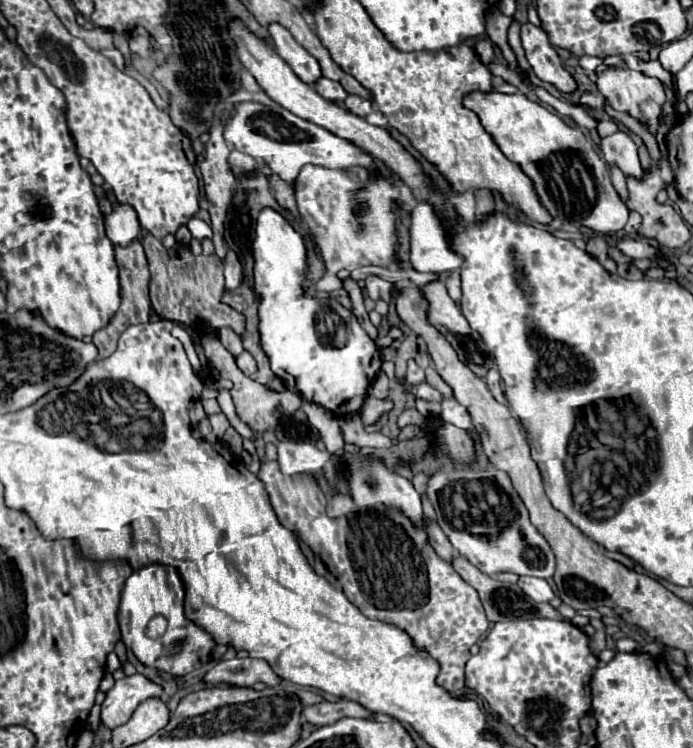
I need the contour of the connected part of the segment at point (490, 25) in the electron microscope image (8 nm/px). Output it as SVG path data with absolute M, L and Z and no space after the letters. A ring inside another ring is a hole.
M497 8L489 10L489 14L487 14L487 36L493 42L497 42L497 46L503 52L503 56L507 58L509 66L515 70L517 68L517 60L515 60L515 56L511 52L511 46L507 44L507 30L509 30L509 26L511 26L511 18L509 16L501 14Z

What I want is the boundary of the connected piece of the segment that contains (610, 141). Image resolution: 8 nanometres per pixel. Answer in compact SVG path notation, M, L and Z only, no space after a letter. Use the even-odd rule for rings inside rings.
M615 132L601 140L601 152L605 160L617 166L625 176L643 180L643 168L639 164L637 146L625 132Z

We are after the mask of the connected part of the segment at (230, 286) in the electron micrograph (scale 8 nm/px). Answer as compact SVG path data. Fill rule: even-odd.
M231 250L227 252L223 262L225 262L225 290L235 290L243 280L241 264L239 264L235 252L231 252Z

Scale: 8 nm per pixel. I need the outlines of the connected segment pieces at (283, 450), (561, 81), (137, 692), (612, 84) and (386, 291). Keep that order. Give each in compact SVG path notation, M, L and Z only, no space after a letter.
M279 442L277 444L277 464L283 474L299 472L319 472L331 458L329 452L317 450L311 442Z
M533 24L521 26L521 40L525 56L539 80L553 84L563 94L571 94L577 90L575 78L565 70L561 58L549 42L549 36L541 28Z
M141 674L125 676L115 682L115 686L107 692L103 704L101 704L101 720L103 726L109 730L125 724L133 710L137 708L139 702L151 698L151 696L161 696L161 686L153 684Z
M607 68L605 72L599 74L597 78L597 88L599 92L607 98L607 102L617 110L617 112L627 112L631 114L639 124L643 124L651 134L657 134L659 130L659 114L661 106L665 102L665 86L657 78L649 78L641 72L633 72L627 68Z
M369 276L365 280L365 288L367 288L371 300L379 300L379 298L385 300L385 302L391 300L391 282L385 282L377 276Z

